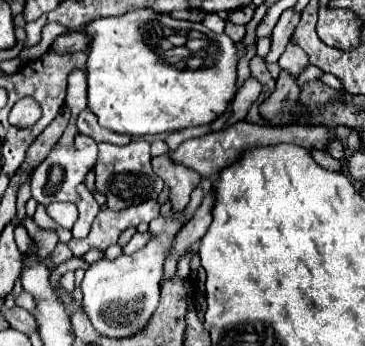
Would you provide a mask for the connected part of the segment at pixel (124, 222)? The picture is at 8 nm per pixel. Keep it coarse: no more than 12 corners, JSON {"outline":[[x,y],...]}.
{"outline":[[156,199],[122,211],[102,209],[86,239],[70,239],[76,257],[108,249],[124,229],[158,215]]}

